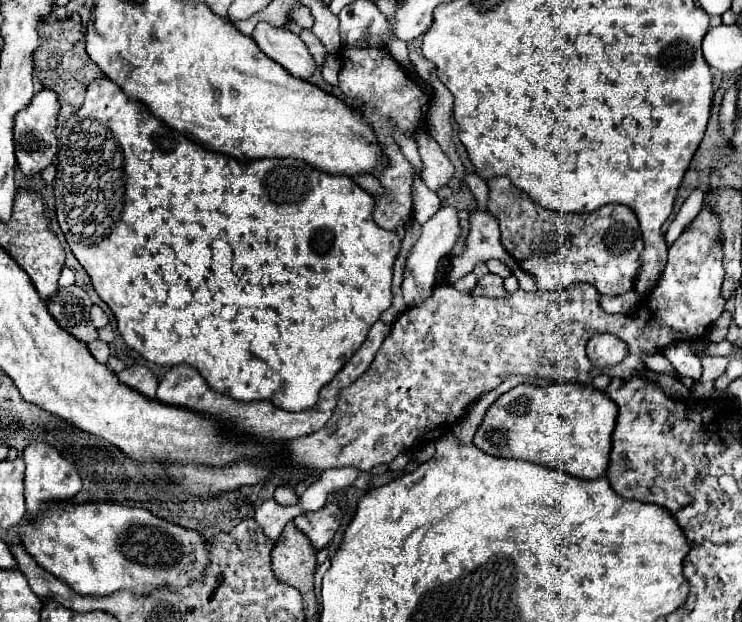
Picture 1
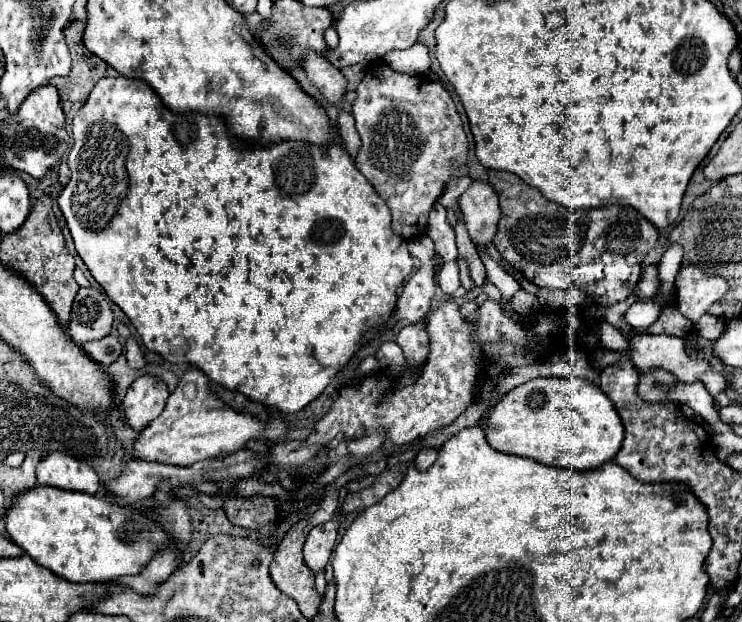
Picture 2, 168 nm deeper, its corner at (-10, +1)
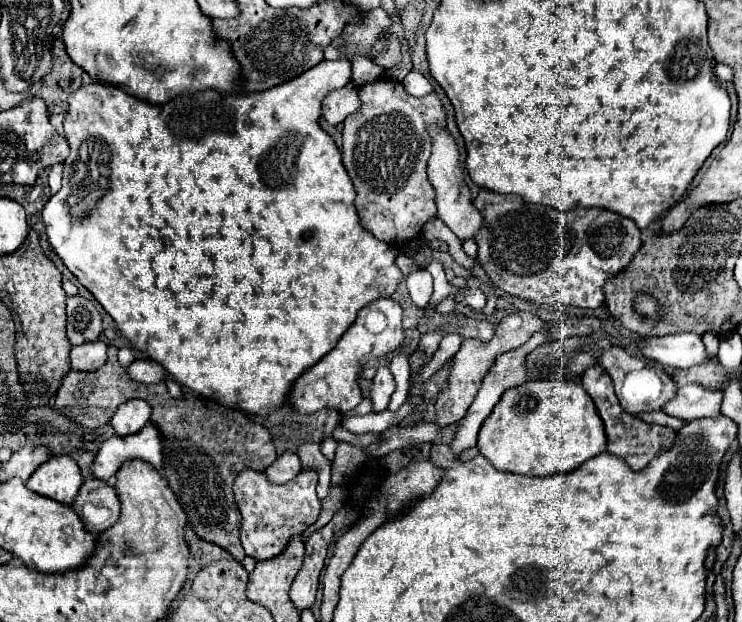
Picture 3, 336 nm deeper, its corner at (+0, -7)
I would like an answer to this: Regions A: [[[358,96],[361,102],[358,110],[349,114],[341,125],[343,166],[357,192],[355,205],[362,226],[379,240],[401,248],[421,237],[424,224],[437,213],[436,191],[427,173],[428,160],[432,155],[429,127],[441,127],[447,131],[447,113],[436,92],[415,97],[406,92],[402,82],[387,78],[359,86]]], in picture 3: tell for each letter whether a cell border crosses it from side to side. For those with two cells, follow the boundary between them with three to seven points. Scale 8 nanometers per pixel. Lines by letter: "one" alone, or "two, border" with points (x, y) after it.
A: one

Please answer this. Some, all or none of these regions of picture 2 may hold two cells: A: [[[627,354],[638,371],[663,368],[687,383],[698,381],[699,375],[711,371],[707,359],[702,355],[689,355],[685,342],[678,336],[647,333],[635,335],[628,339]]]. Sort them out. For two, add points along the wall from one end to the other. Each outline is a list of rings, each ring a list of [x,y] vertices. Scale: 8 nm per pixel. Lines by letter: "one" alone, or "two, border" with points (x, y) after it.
A: one

